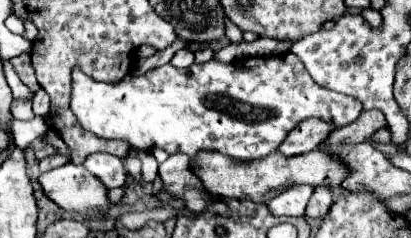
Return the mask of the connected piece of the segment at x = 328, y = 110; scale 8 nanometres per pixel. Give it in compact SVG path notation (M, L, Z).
M292 52L234 60L230 64L210 60L206 64L192 64L190 68L164 64L140 76L126 76L118 84L96 82L84 72L72 74L72 112L86 130L102 138L126 138L134 150L152 150L158 146L168 154L184 152L190 158L196 158L200 150L216 150L236 162L252 162L278 150L288 132L306 118L320 118L340 128L354 122L360 110L362 106L354 98L318 86Z

